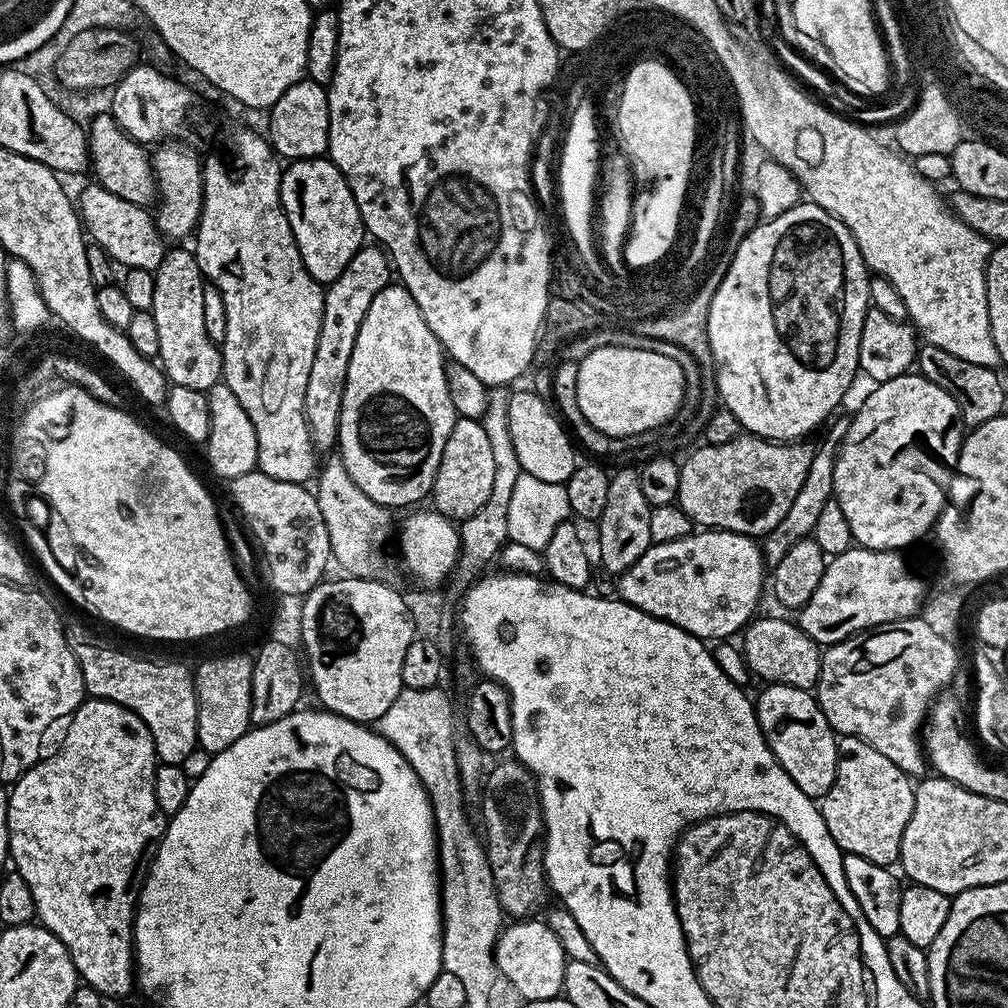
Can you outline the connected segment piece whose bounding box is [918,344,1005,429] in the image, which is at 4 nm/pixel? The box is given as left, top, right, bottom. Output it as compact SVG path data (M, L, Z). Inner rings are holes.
M924 344L918 352L918 372L925 376L934 386L942 386L954 402L958 402L960 419L969 429L982 426L982 422L990 422L990 418L1001 415L1004 408L1004 384L1000 381L999 371L986 366L974 366L974 362L966 362L947 350L933 344Z

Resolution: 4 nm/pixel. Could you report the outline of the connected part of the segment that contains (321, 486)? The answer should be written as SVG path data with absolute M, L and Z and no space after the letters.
M335 458L328 465L321 467L314 488L318 510L322 510L322 518L326 521L326 530L330 530L330 546L335 563L340 563L347 575L361 578L372 578L383 566L380 547L388 540L388 531L392 528L389 509L383 504L376 504L350 478L348 467L343 459Z

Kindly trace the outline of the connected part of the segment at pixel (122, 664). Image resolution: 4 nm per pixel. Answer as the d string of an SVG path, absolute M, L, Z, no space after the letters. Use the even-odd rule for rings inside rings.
M72 644L72 653L76 655L78 666L82 670L84 690L89 697L109 700L129 708L150 730L159 763L183 765L186 754L198 747L196 742L196 686L194 676L180 664L155 664L152 660L143 660L140 656L131 656L128 652L119 652L116 648L103 648L100 644Z

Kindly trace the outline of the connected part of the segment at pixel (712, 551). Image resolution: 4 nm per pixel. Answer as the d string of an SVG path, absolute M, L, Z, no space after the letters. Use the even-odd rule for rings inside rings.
M696 530L687 536L680 536L676 540L653 544L651 548L646 550L646 554L642 554L642 558L638 558L638 562L634 562L634 566L630 566L625 572L619 573L618 580L620 580L619 599L625 600L630 606L634 606L654 618L670 622L674 626L686 630L691 636L700 637L705 642L720 642L725 638L732 638L736 631L737 635L753 619L754 613L752 611L755 610L756 603L760 600L760 591L763 588L765 591L766 588L766 565L761 545L753 537L723 530Z

